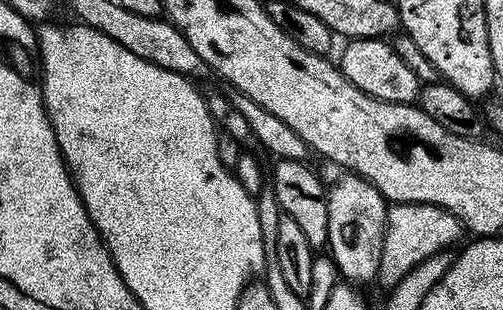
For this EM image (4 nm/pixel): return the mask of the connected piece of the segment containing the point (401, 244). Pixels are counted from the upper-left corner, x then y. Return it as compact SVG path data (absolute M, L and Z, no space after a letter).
M423 203L390 205L387 209L378 283L385 285L385 288L394 287L409 270L415 269L421 262L452 249L452 245L460 240L464 232L460 221L441 207Z

